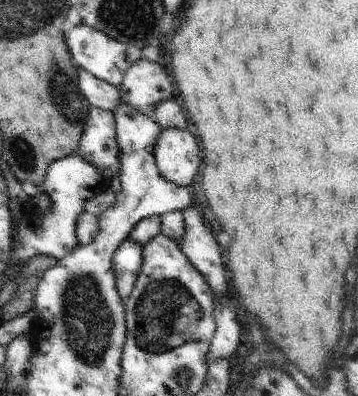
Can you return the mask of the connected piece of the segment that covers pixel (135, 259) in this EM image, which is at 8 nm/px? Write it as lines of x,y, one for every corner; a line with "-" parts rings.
125,239
112,256
112,269
115,275
115,286
120,301
125,305
132,293
135,281
142,269
142,246

